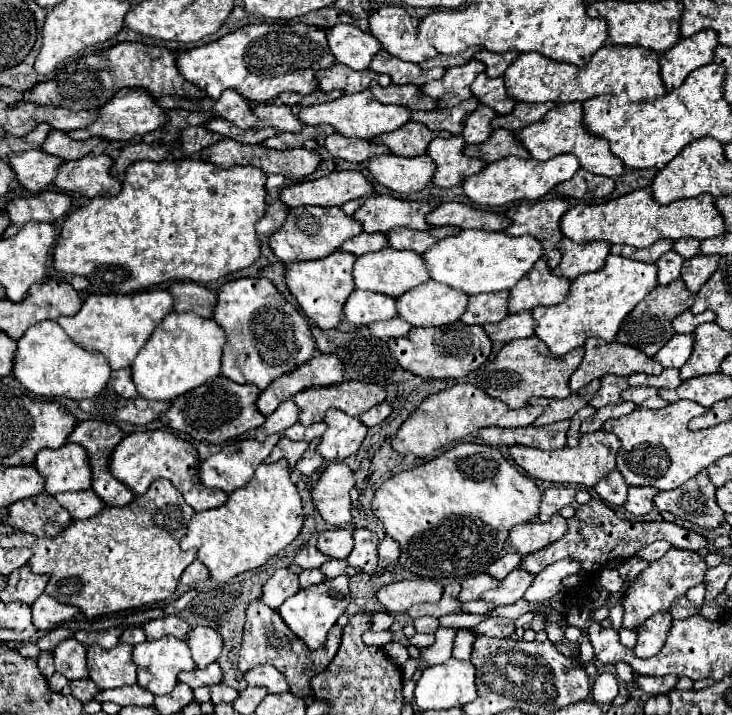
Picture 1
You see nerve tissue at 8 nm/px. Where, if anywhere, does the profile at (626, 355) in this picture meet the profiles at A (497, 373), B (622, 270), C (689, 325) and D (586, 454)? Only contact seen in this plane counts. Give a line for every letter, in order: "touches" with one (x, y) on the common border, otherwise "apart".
A: touches (576, 369)
B: touches (599, 337)
C: apart
D: apart

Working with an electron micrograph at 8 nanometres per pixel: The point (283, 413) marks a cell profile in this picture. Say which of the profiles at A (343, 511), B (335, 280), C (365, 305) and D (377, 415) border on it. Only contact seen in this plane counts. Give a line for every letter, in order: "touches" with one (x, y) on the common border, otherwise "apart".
A: apart
B: apart
C: apart
D: apart

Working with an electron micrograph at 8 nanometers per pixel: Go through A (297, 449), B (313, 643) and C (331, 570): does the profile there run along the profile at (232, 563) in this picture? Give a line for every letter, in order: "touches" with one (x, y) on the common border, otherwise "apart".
A: touches (280, 459)
B: apart
C: apart

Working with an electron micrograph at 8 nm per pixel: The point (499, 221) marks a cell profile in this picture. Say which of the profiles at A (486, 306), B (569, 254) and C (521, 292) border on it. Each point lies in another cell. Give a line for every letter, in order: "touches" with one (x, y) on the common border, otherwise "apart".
A: apart
B: apart
C: apart

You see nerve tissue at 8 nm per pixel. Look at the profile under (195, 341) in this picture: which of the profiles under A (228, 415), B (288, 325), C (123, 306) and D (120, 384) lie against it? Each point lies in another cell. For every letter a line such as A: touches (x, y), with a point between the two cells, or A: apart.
A: touches (195, 388)
B: touches (224, 345)
C: touches (150, 337)
D: touches (133, 382)

